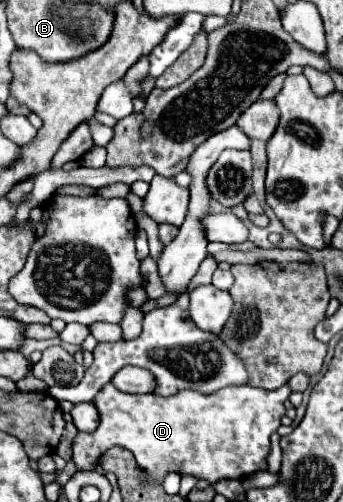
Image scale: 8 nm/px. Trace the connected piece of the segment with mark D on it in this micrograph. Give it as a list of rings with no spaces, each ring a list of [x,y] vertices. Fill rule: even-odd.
[[[107,383],[95,395],[93,405],[99,411],[99,429],[92,433],[78,432],[73,439],[73,463],[77,471],[91,471],[97,467],[99,457],[111,449],[113,445],[121,445],[135,455],[139,469],[145,473],[145,483],[161,485],[169,473],[191,475],[197,479],[205,479],[211,485],[223,479],[241,479],[257,471],[267,471],[267,455],[271,451],[269,437],[281,427],[281,417],[285,415],[285,401],[289,399],[291,389],[283,385],[275,391],[257,389],[249,385],[239,387],[223,387],[217,393],[203,395],[199,391],[179,391],[169,397],[159,397],[155,393],[149,395],[131,395],[121,393],[115,385]]]

